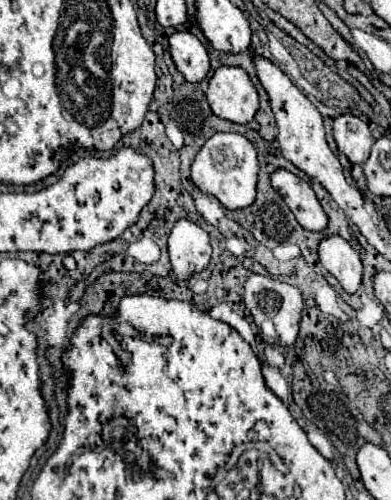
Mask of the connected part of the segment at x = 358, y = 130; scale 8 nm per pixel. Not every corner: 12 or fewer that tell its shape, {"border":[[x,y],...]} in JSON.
{"border":[[345,113],[333,121],[339,153],[365,163],[371,151],[367,123]]}

